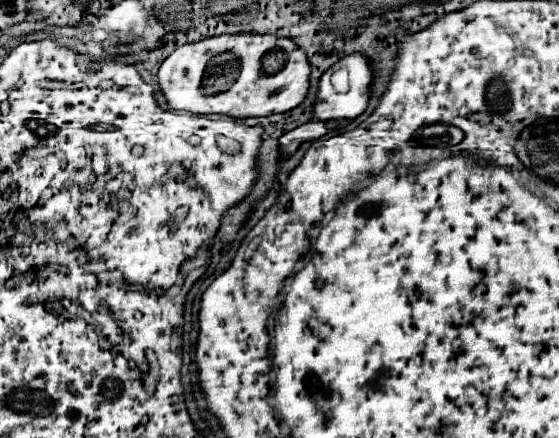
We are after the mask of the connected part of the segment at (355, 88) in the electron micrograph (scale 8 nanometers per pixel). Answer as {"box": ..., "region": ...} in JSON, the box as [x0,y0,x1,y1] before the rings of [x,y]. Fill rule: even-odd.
{"box":[314,54,374,120],"region":[[[364,54],[344,56],[336,66],[332,66],[322,78],[318,86],[318,100],[314,104],[316,120],[342,120],[360,116],[370,102],[370,86],[374,82],[374,70]],[[340,66],[346,66],[350,72],[350,90],[340,94],[334,90],[330,76]]]}

